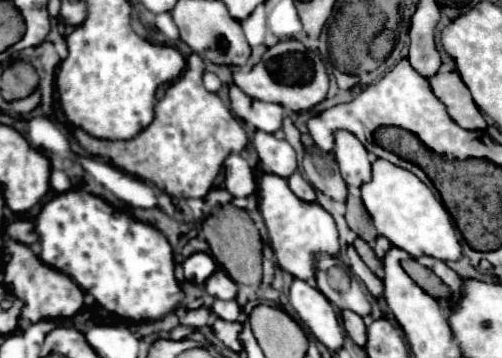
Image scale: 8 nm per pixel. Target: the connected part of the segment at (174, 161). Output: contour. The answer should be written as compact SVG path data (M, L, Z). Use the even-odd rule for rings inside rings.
M197 54L187 58L185 70L155 106L153 122L131 140L99 140L75 128L77 142L91 156L107 156L115 166L131 176L149 180L169 196L203 198L229 154L239 154L247 146L247 134L241 122L227 110L221 98L203 86L205 64Z

